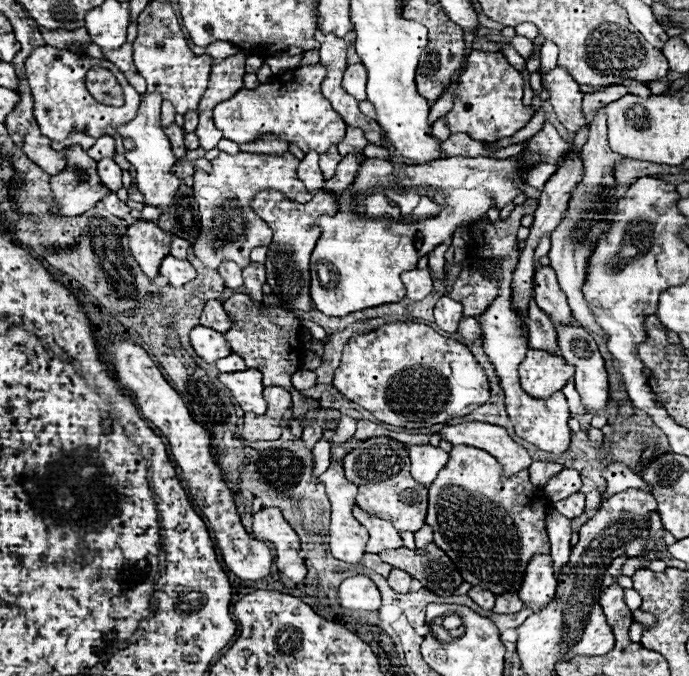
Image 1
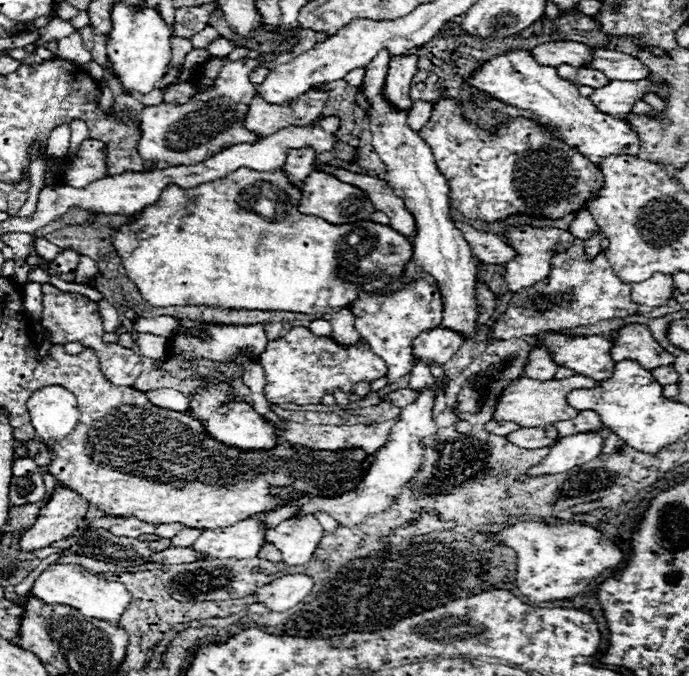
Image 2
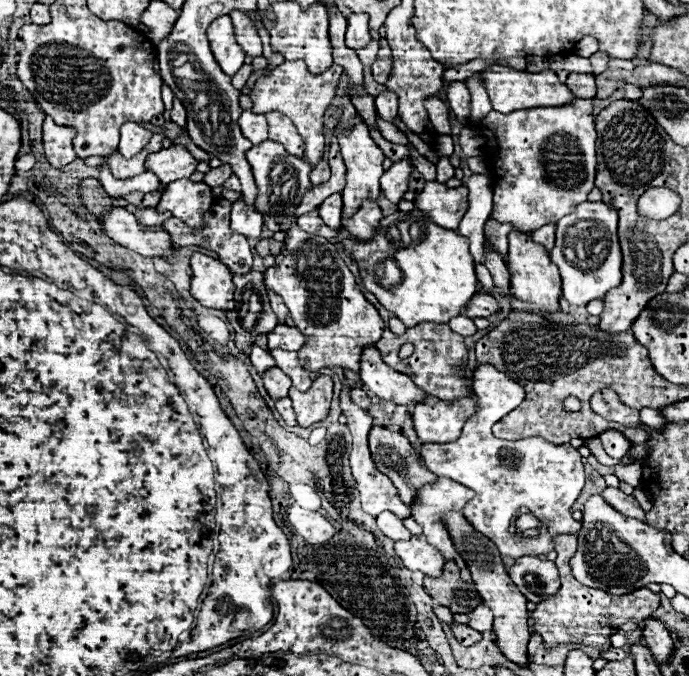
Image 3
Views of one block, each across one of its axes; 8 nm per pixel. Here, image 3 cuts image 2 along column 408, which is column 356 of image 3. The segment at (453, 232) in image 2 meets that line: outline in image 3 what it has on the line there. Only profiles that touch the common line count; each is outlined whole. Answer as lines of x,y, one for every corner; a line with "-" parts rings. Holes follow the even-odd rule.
366,124
354,126
350,132
338,132
338,142
340,142
340,152
346,164
346,188
342,190
342,200
344,200
344,216
352,216
358,212
358,204
362,200
374,200
380,194
380,176
384,172
382,162
384,162
384,152
376,146
376,142
370,138

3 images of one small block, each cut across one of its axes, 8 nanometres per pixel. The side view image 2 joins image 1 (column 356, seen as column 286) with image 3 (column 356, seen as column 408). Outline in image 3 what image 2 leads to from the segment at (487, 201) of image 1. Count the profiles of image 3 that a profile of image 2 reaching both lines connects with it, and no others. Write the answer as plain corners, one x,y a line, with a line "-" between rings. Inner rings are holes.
418,208
412,212
396,212
386,216
370,242
348,240
342,246
372,280
376,264
384,260
394,260
398,264
402,270
402,282
394,290
384,290
380,284
370,282
364,282
364,286
408,328
420,322
448,322
450,318
458,316
468,300
478,292
478,278
474,272
474,258
468,250
468,238
454,230
440,228

